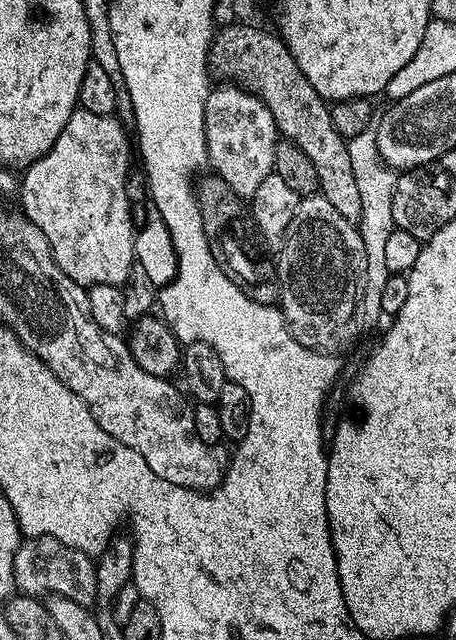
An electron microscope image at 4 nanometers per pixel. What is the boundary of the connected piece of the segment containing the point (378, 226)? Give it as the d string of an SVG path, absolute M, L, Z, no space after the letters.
M368 127L362 134L350 138L346 149L348 158L352 158L352 174L356 174L356 187L360 190L360 218L356 227L366 251L366 279L371 285L374 283L378 286L391 275L385 265L384 250L388 236L395 230L392 198L396 194L399 173L391 168L388 162L384 162L378 145L378 133L373 127Z

